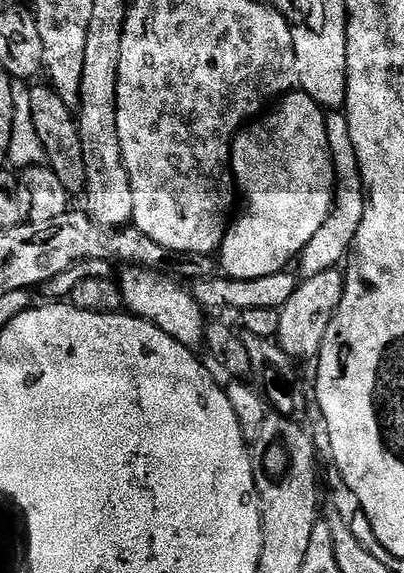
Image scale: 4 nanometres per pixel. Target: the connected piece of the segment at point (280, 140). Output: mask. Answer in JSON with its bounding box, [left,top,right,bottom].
[220,89,334,279]

